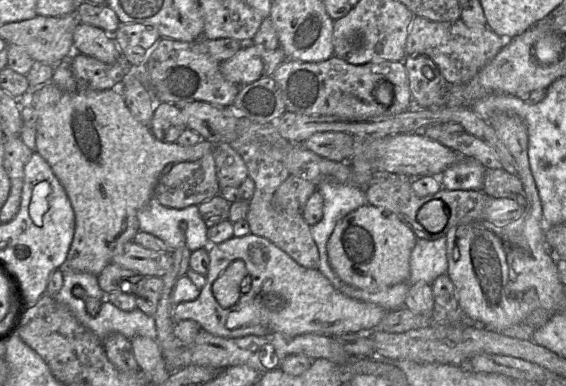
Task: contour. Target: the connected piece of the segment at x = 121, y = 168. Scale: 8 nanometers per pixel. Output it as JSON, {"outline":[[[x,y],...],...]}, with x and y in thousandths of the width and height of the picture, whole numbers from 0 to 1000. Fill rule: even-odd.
{"outline":[[[92,210],[83,212],[74,228],[49,244],[46,272],[53,272],[64,290],[64,394],[88,427],[94,448],[113,484],[117,503],[125,523],[133,554],[133,601],[127,622],[117,689],[131,702],[175,712],[182,697],[196,681],[198,668],[216,650],[221,632],[233,627],[237,611],[246,601],[244,552],[256,539],[272,510],[276,479],[288,451],[295,427],[318,420],[339,420],[352,415],[364,399],[376,394],[380,376],[366,363],[355,363],[341,378],[320,378],[307,370],[281,365],[269,347],[265,329],[253,324],[237,306],[224,277],[217,246],[208,231],[191,231],[180,236],[138,236],[118,238],[102,228]]]}

